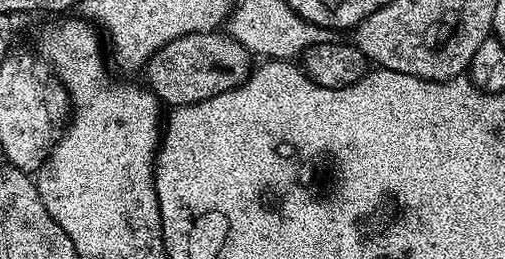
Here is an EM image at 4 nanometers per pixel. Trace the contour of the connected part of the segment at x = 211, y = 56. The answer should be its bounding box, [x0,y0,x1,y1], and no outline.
[143,31,255,109]

